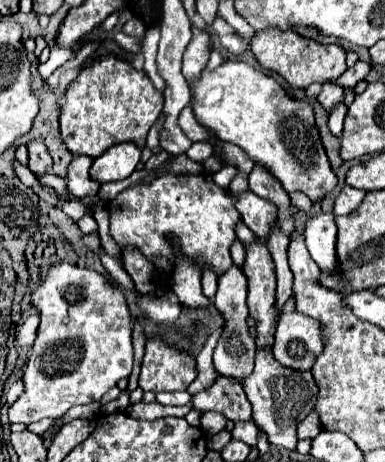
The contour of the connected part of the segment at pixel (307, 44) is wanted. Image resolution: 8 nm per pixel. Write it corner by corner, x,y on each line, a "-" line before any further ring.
264,30
250,40
250,50
262,68
278,72
292,88
306,90
312,82
324,84
336,80
346,70
346,52
340,46
322,46
314,40
298,36
294,30

